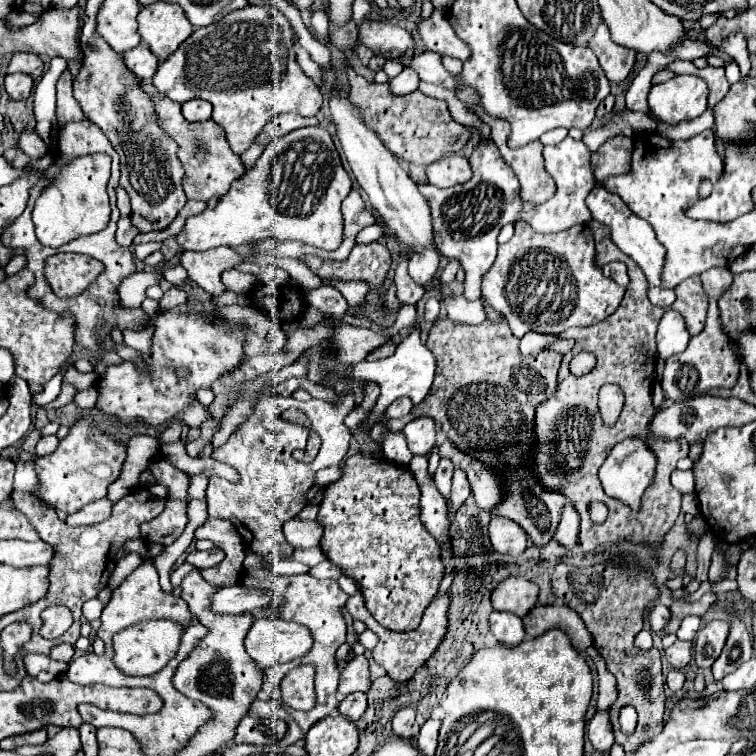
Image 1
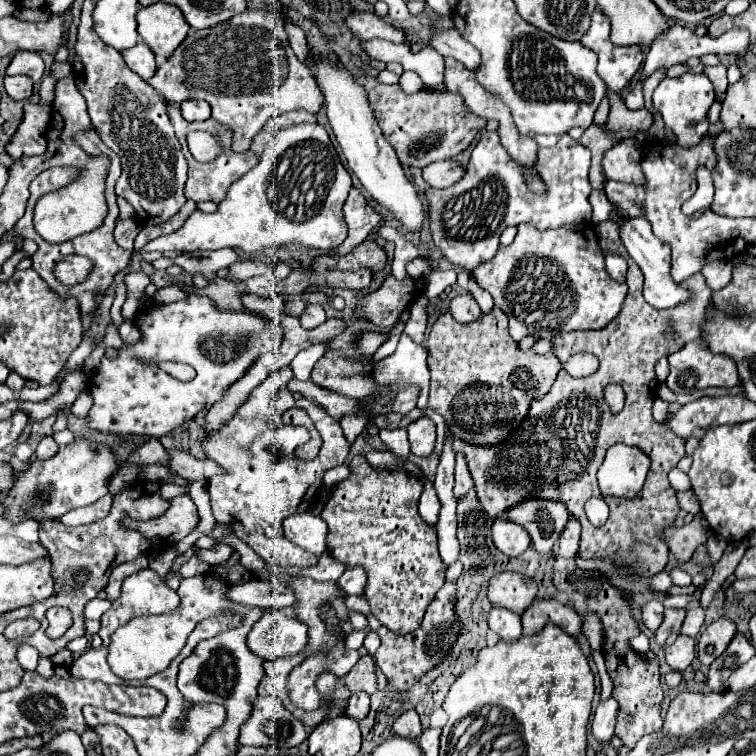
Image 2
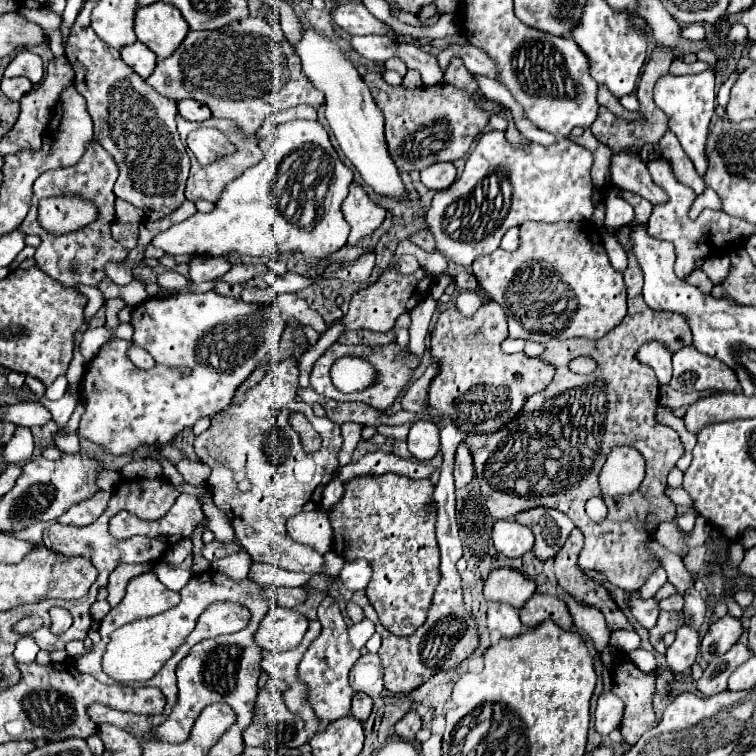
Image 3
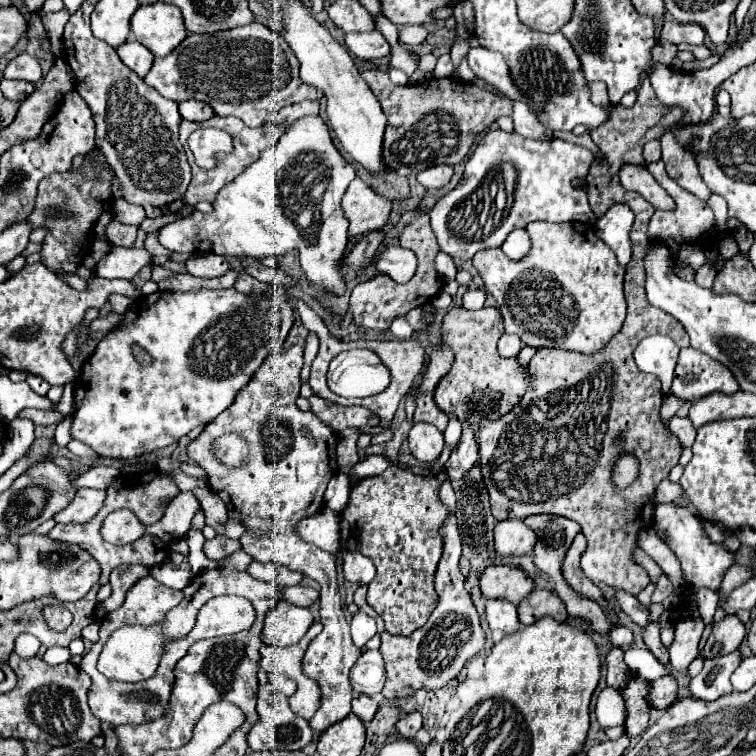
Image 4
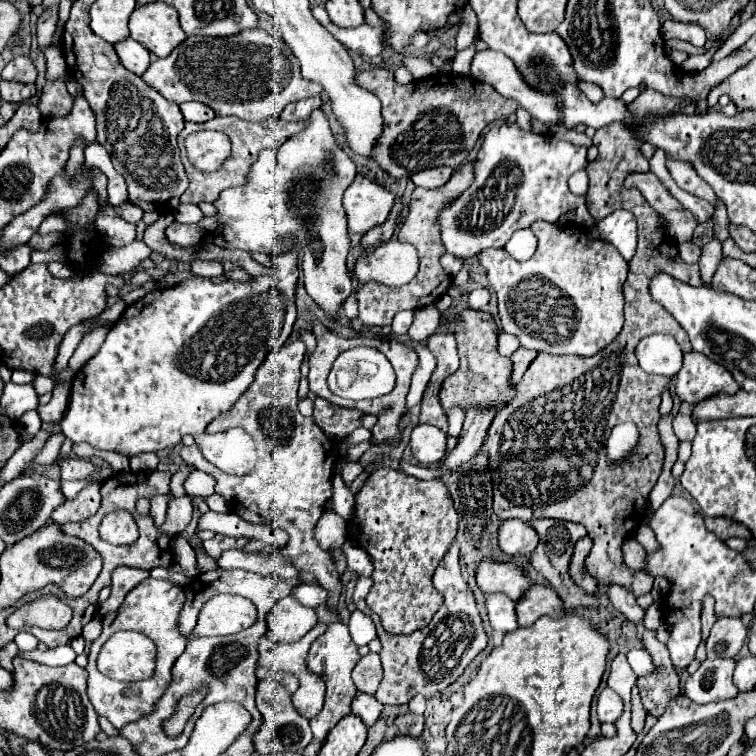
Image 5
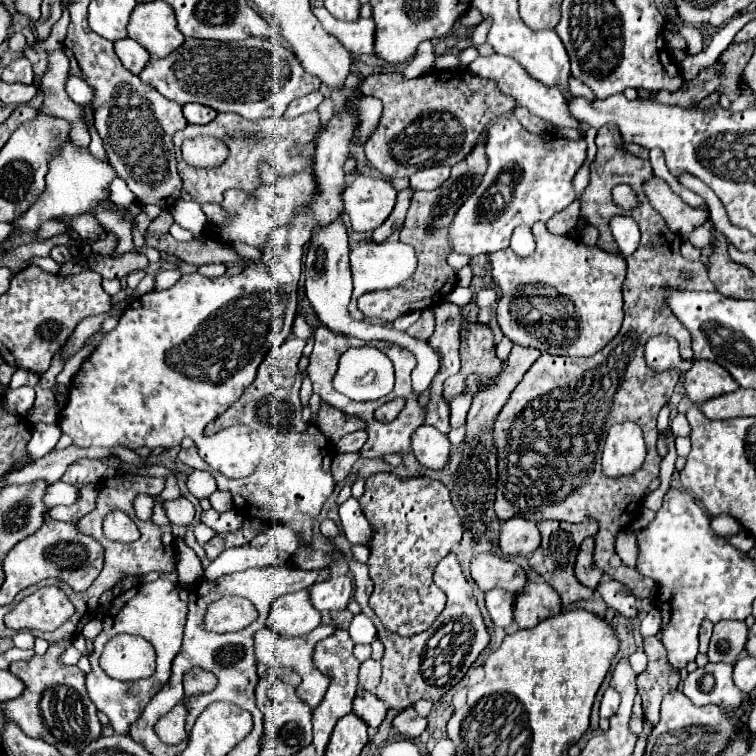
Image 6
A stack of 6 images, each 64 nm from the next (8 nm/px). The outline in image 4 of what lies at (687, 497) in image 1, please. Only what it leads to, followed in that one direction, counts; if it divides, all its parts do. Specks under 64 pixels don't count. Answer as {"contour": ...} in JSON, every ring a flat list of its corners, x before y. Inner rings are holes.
{"contour":[[664,480,658,490,656,490,656,502,680,502,682,500,684,490,678,484,672,484,668,480]]}

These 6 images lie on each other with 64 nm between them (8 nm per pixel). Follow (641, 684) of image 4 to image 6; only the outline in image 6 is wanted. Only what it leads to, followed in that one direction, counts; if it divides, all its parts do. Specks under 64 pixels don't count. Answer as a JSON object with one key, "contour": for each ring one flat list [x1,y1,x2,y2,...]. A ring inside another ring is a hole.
{"contour":[[636,694,634,710,632,710,632,718,630,718,630,730,634,734,640,734,642,732,642,726,644,726,644,712,642,712,642,704,640,704,640,696]]}

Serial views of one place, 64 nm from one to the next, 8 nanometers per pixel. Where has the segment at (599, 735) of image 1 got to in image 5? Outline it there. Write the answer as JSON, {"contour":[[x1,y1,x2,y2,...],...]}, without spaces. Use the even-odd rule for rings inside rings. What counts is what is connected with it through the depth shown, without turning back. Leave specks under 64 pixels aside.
{"contour":[[604,688,598,696,598,720,604,724,604,722,610,722,614,724,620,716,622,716,622,710,624,710,624,702,622,698,610,690,610,688]]}

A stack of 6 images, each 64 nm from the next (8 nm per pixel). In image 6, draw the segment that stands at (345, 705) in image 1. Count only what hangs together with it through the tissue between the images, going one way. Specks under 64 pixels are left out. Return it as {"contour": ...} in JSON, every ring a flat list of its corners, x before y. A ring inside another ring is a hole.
{"contour":[[358,690,356,698,354,698,354,714,358,718,362,718,370,728,378,728,380,722,386,716,386,704,374,694,374,692,366,692,366,690]]}

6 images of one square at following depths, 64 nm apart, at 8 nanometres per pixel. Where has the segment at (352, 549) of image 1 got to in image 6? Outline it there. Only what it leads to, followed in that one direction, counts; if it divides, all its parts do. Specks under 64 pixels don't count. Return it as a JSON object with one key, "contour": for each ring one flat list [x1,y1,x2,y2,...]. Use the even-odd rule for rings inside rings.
{"contour":[[378,472,366,480,366,492,358,502,372,526,370,578,374,582,374,592,370,596,370,608,382,620,388,632,412,636,428,630,446,604,446,594,432,582,434,568,462,538,462,524,450,500,448,488,430,478,400,478,392,472]]}

